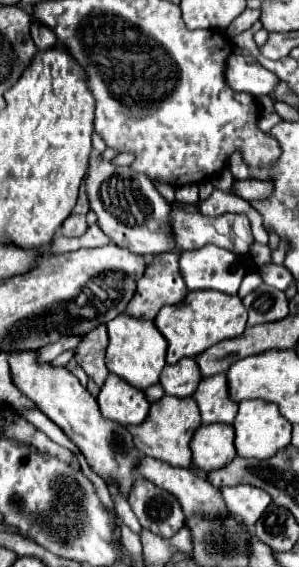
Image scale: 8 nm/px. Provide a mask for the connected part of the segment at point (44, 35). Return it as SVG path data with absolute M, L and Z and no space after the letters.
M31 23L31 37L33 37L37 49L41 49L41 51L53 49L57 43L55 33L51 29L47 29L45 25L39 25L39 23Z

